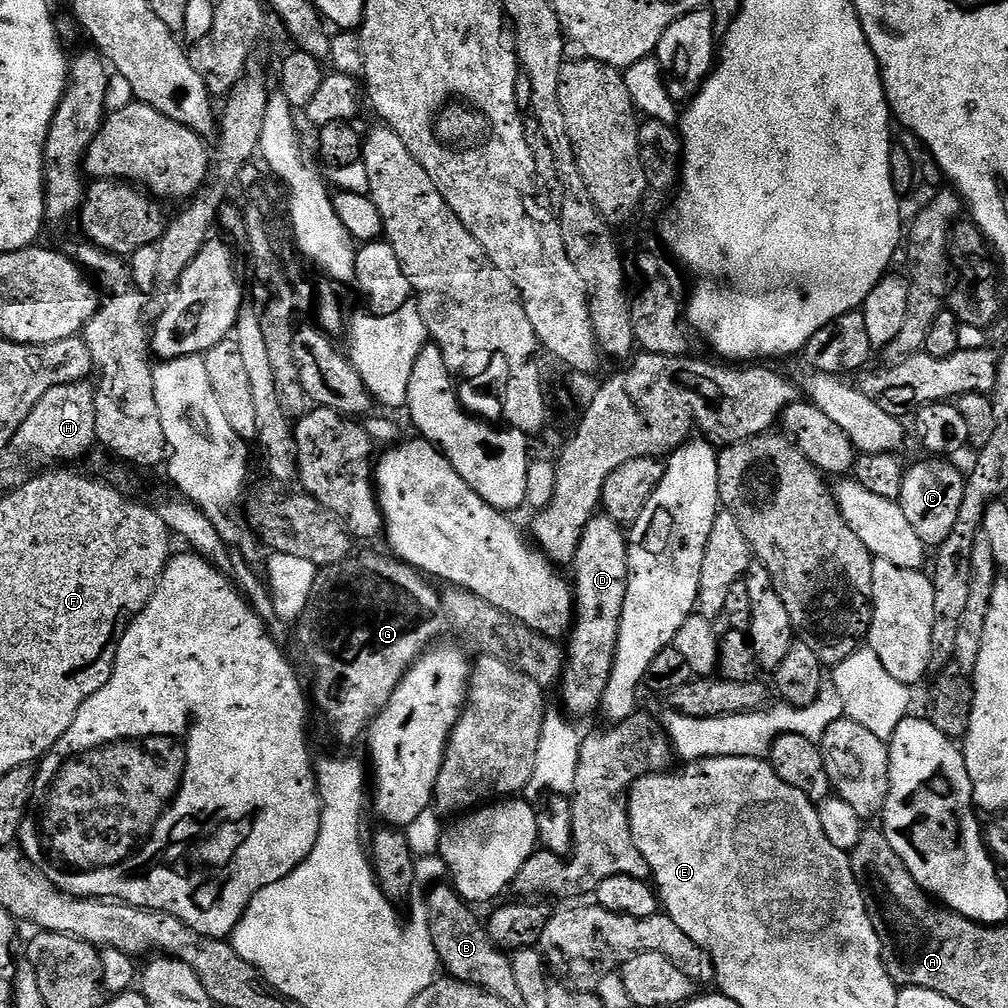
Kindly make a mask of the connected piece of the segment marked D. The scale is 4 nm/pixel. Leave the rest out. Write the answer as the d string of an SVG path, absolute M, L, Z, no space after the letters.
M597 514L586 526L576 551L574 599L576 611L566 640L566 663L562 677L564 704L573 717L600 712L603 691L610 682L616 648L619 646L619 624L626 598L628 580L629 537L614 518Z

